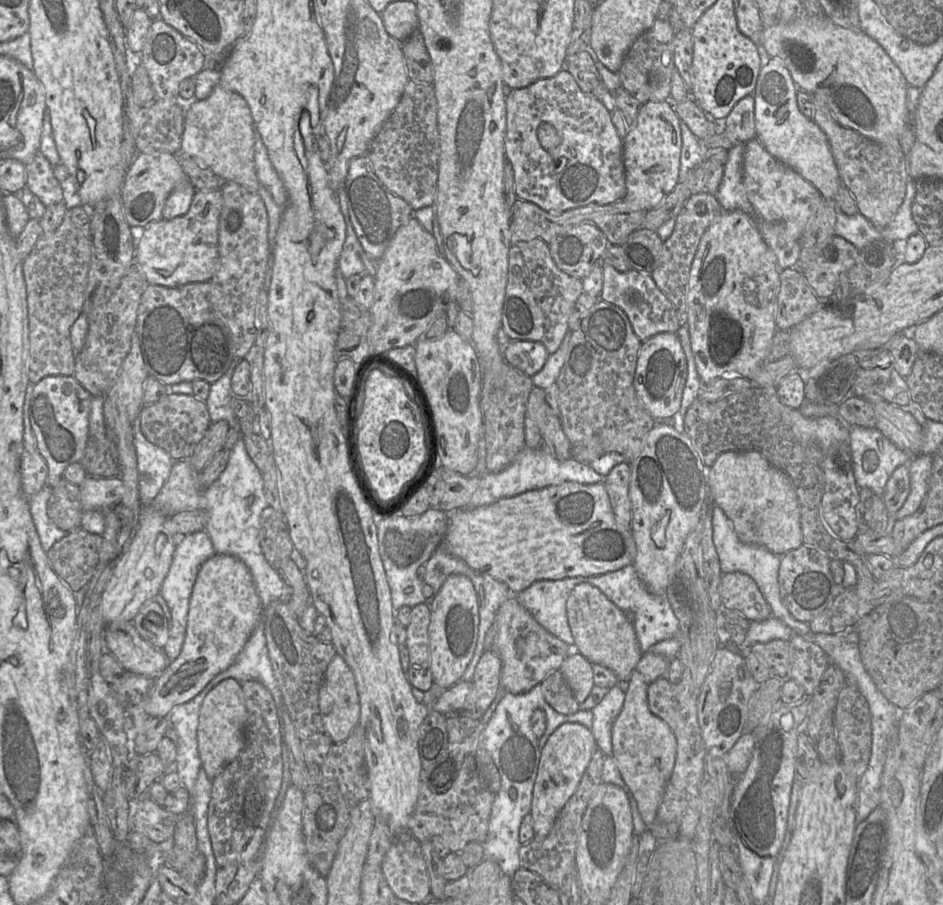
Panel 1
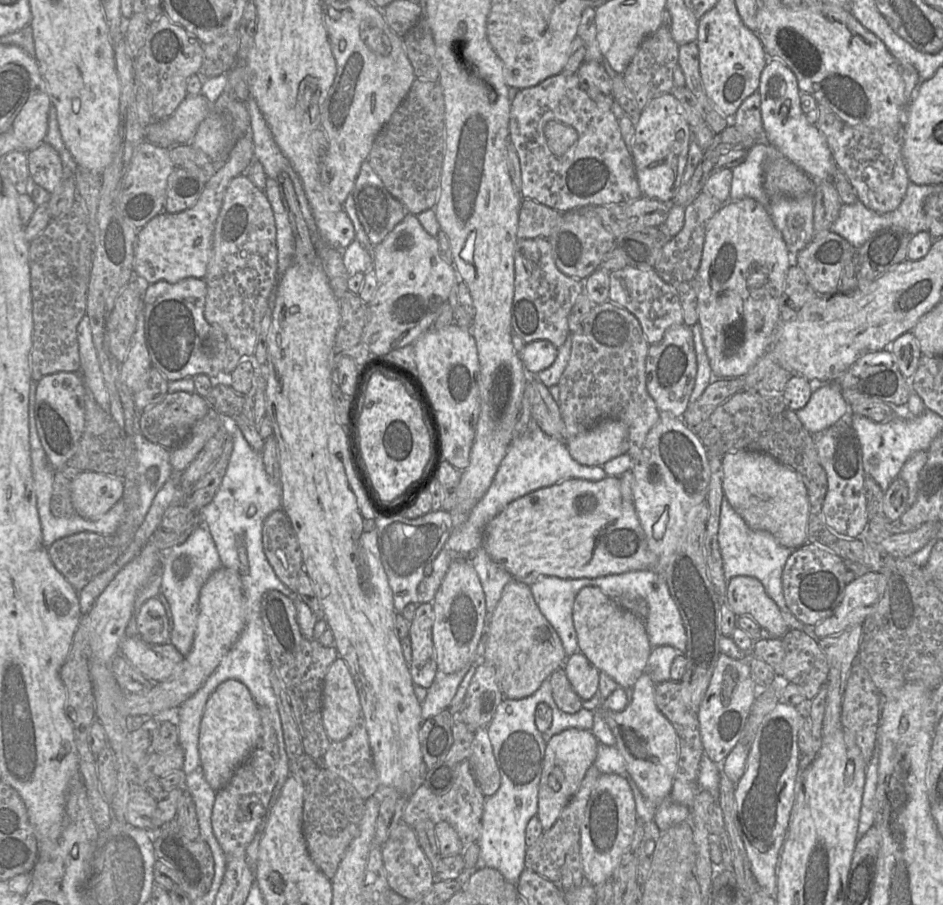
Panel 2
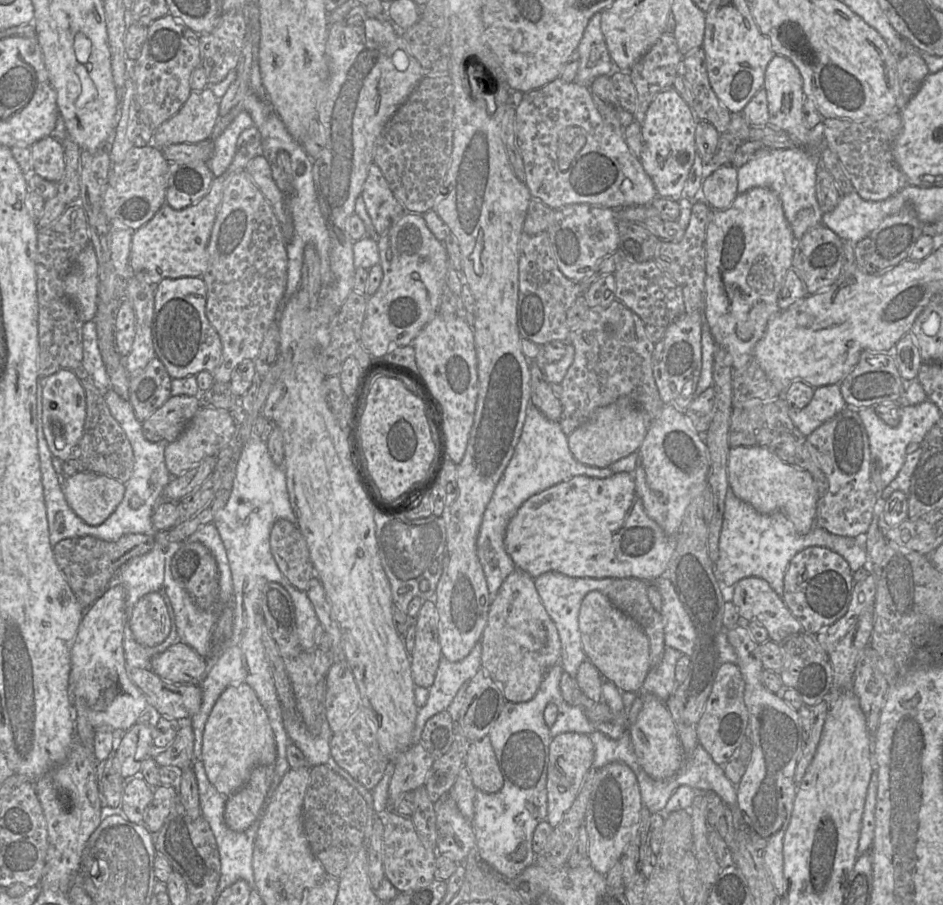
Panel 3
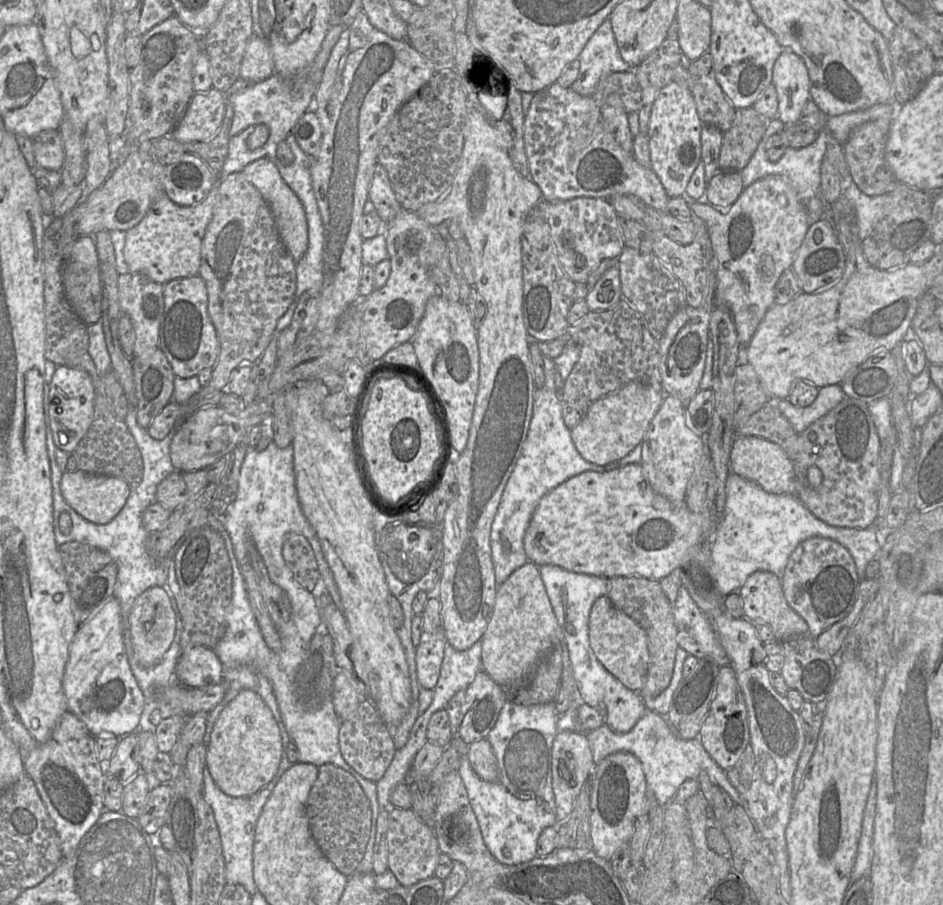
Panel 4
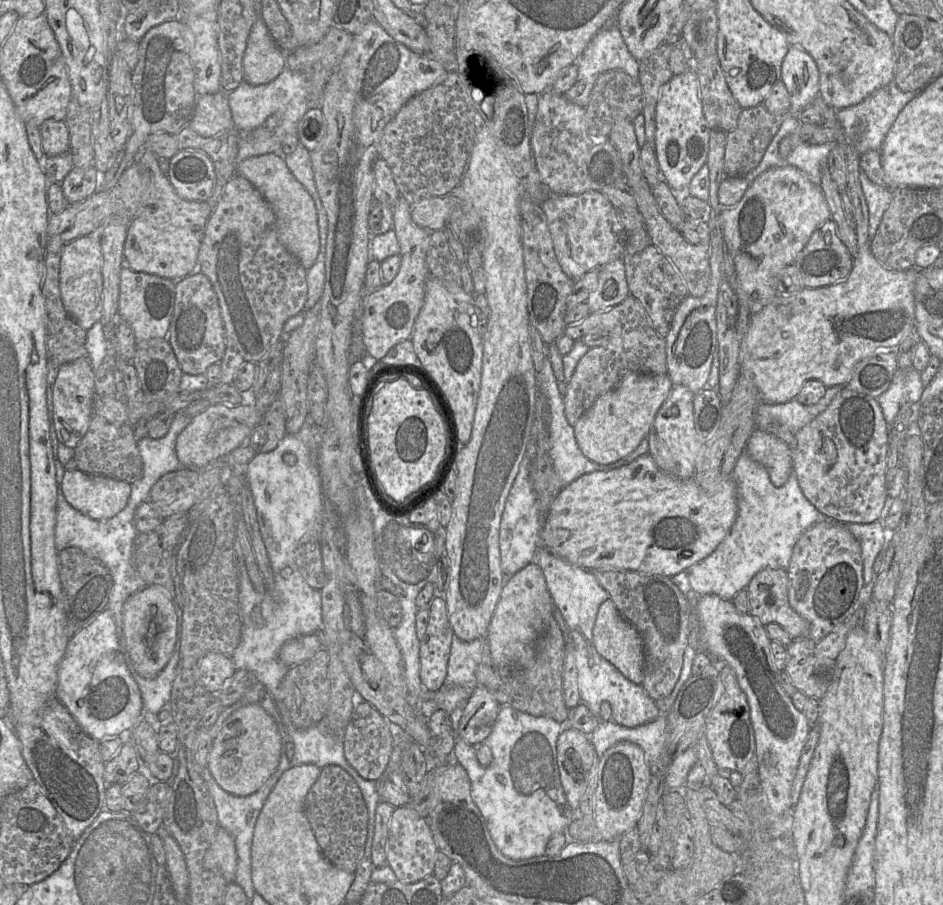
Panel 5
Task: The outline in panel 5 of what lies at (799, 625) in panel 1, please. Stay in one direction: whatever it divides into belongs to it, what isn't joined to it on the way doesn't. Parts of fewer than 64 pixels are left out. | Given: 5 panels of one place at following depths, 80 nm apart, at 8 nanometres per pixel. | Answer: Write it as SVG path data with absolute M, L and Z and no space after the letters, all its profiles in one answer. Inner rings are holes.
M745 451L735 464L732 479L737 491L737 514L728 534L709 556L685 570L694 593L713 594L730 601L738 592L746 589L750 580L762 569L787 569L795 544L808 528L819 522L833 521L807 500L794 472L784 486L775 487L766 468L753 460ZM883 521L870 524L845 524L845 526L860 543L864 582L866 585L871 585L875 581L874 562L886 541L886 528Z

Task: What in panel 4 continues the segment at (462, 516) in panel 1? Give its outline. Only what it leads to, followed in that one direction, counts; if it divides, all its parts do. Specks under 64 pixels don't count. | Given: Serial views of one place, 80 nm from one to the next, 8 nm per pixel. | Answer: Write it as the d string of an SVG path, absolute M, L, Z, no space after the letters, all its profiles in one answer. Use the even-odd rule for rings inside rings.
M640 463L609 472L586 471L545 495L535 509L524 536L524 550L537 566L555 565L567 571L605 578L640 576L660 581L676 570L690 551L712 538L718 526L714 518L699 516L686 505L673 506L656 493Z

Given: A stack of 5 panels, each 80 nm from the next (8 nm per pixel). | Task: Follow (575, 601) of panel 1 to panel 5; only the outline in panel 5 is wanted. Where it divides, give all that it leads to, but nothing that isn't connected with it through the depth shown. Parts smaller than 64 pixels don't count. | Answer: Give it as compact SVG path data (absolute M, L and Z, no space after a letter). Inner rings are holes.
M612 600L599 607L593 626L593 643L597 652L614 665L629 681L641 685L644 680L644 650L639 632L619 613Z

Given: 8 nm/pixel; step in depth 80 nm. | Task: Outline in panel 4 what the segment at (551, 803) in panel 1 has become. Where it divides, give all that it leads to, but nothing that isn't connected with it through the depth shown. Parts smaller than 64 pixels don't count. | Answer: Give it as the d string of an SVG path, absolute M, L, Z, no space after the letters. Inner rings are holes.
M558 731L552 745L552 787L556 804L557 823L565 822L571 815L574 803L589 780L595 766L592 750L583 732Z

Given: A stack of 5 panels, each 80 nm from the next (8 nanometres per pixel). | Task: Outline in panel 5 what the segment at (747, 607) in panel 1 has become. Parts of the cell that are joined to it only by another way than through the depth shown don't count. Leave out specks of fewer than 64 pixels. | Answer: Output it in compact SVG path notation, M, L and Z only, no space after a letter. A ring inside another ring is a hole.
M762 569L750 580L746 590L749 594L749 614L761 624L780 625L792 640L807 638L807 621L789 604L787 569Z

